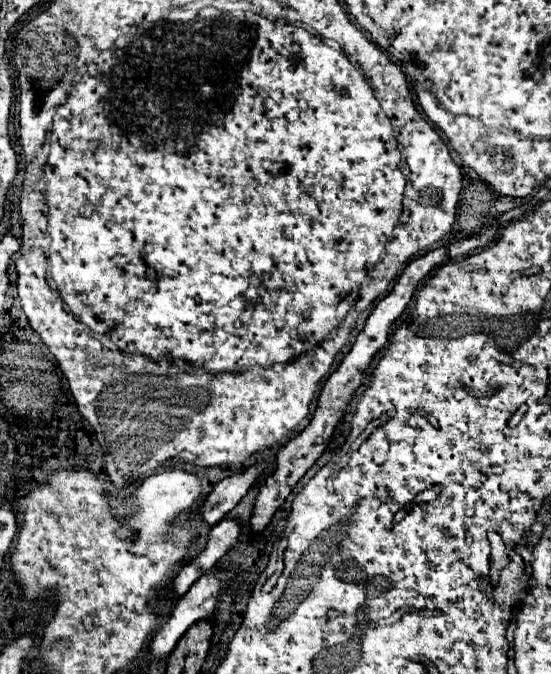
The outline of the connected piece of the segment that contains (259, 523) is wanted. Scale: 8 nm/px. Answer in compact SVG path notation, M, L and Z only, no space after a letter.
M429 252L417 260L413 260L405 270L403 274L399 276L399 280L395 282L393 290L375 306L375 310L371 312L371 316L367 318L365 322L365 328L359 332L357 336L357 342L353 344L351 352L345 356L345 360L341 362L341 366L325 380L323 384L323 390L319 394L319 404L317 404L317 410L313 414L313 420L309 422L309 426L297 434L293 440L289 440L285 446L281 446L275 454L275 472L267 478L267 482L261 486L261 492L257 496L257 502L255 502L255 512L253 512L253 518L251 518L251 528L253 532L261 532L273 518L275 510L285 502L285 498L291 494L291 490L295 488L295 484L303 478L303 474L317 462L317 458L323 454L323 450L327 448L331 436L333 436L333 430L337 428L337 424L341 422L343 418L343 406L345 406L345 400L349 400L355 390L363 384L363 378L365 378L365 370L369 368L373 356L387 344L387 336L389 336L389 330L393 326L393 322L401 316L401 312L405 310L405 306L409 304L409 300L413 298L415 290L417 290L417 284L421 280L427 278L427 274L431 274L435 270L435 252Z

